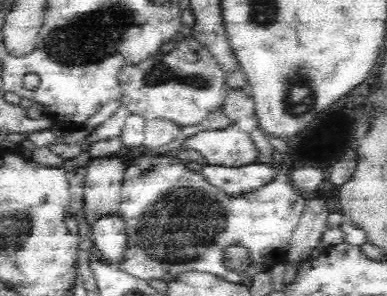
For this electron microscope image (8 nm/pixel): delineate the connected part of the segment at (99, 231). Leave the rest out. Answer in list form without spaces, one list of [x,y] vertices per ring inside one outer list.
[[[117,215],[106,216],[92,224],[88,244],[94,244],[102,258],[109,263],[120,265],[124,262],[128,250],[126,223]]]

